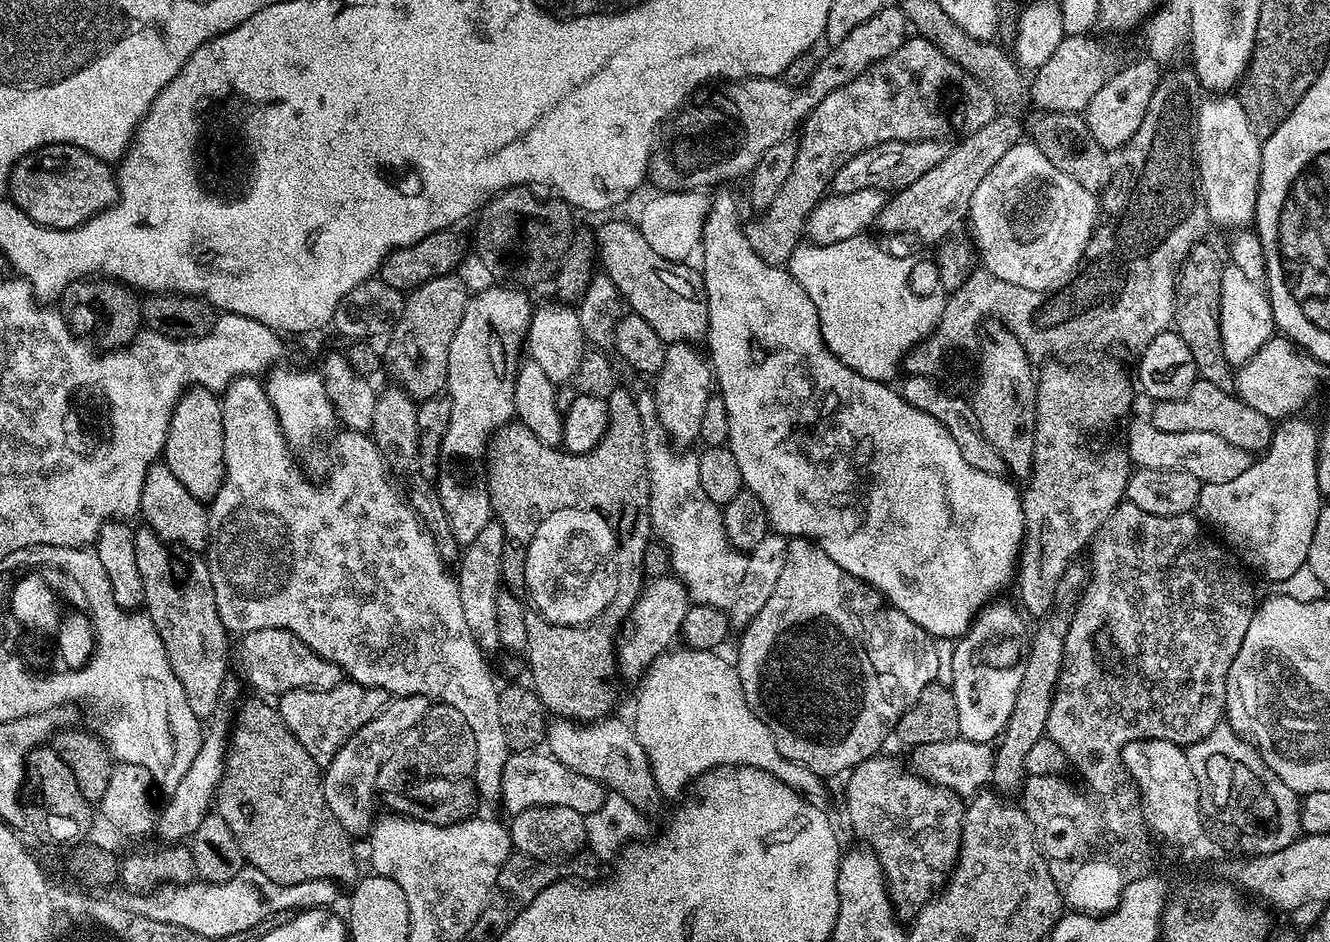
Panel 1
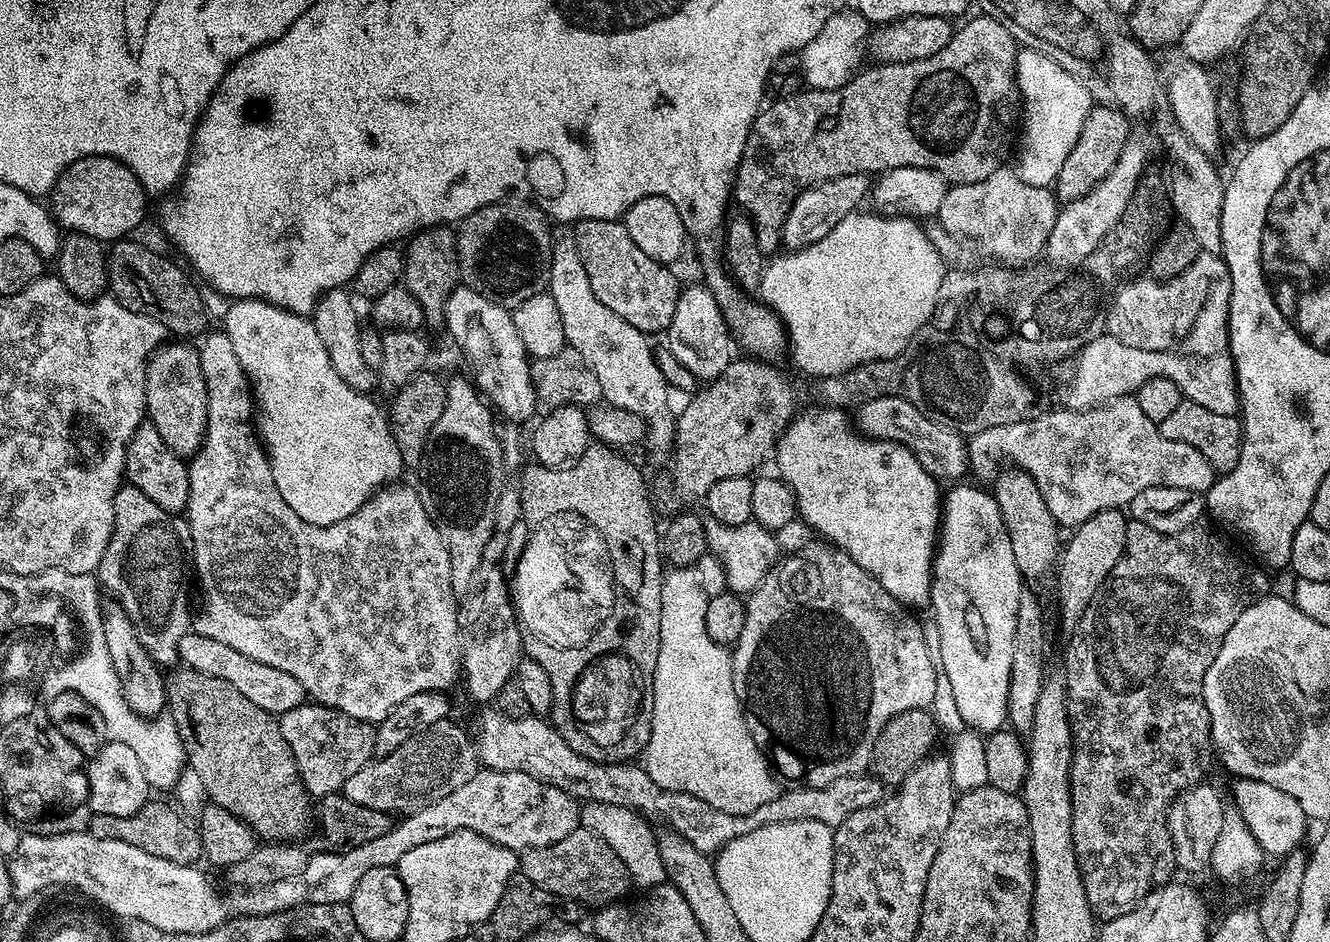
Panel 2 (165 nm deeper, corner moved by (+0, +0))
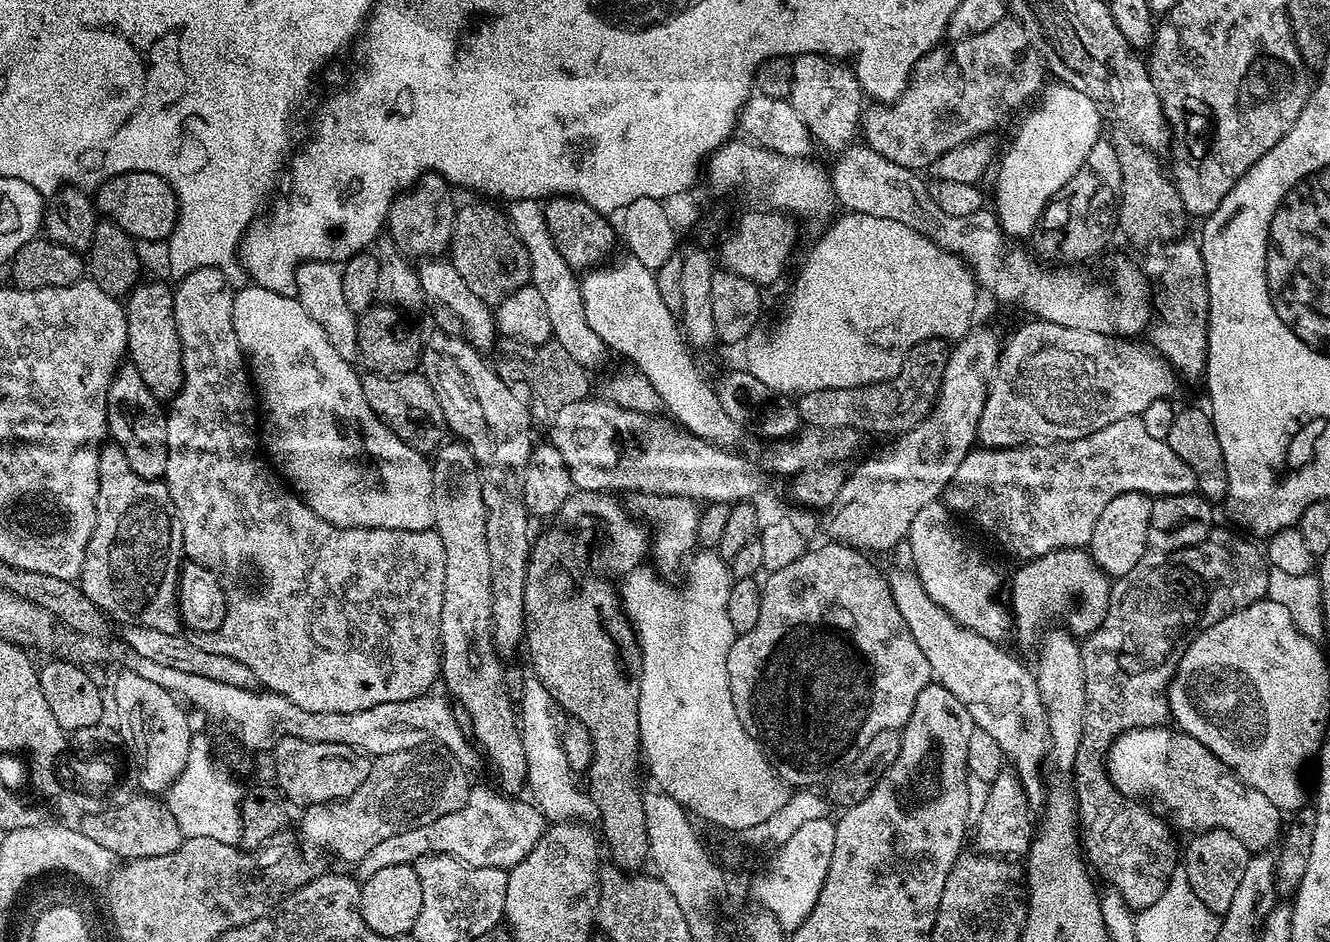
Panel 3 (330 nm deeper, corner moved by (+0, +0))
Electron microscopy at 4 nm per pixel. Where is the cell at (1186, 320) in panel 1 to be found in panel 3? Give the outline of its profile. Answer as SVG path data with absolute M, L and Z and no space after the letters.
M1117 131L1117 136L1111 137L1114 154L1118 156L1118 170L1122 170L1122 186L1120 187L1120 199L1118 201L1118 228L1124 231L1124 236L1132 244L1152 244L1148 246L1159 246L1165 242L1171 242L1177 238L1183 237L1184 220L1186 221L1186 213L1184 203L1178 194L1176 185L1171 179L1160 169L1156 162L1153 151L1144 148L1135 138L1129 136L1127 132Z

